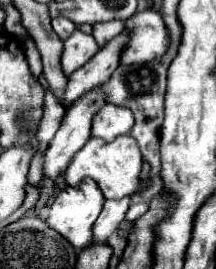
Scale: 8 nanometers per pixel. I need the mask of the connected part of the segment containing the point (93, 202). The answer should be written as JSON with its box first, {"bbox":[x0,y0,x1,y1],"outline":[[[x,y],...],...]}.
{"bbox":[48,178,104,248],"outline":[[[92,178],[78,186],[66,186],[50,206],[48,226],[62,234],[74,248],[92,244],[92,224],[104,204],[102,190]]]}

